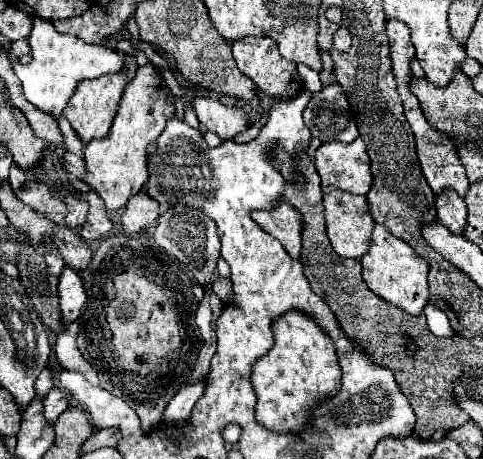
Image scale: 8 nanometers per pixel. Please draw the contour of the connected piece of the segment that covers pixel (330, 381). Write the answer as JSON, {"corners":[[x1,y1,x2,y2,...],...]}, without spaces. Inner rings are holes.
{"corners":[[290,310,272,326,274,346,252,366,252,388,256,392,256,420,270,432,300,434,312,424,314,408,340,390,340,366,330,334,308,314]]}

